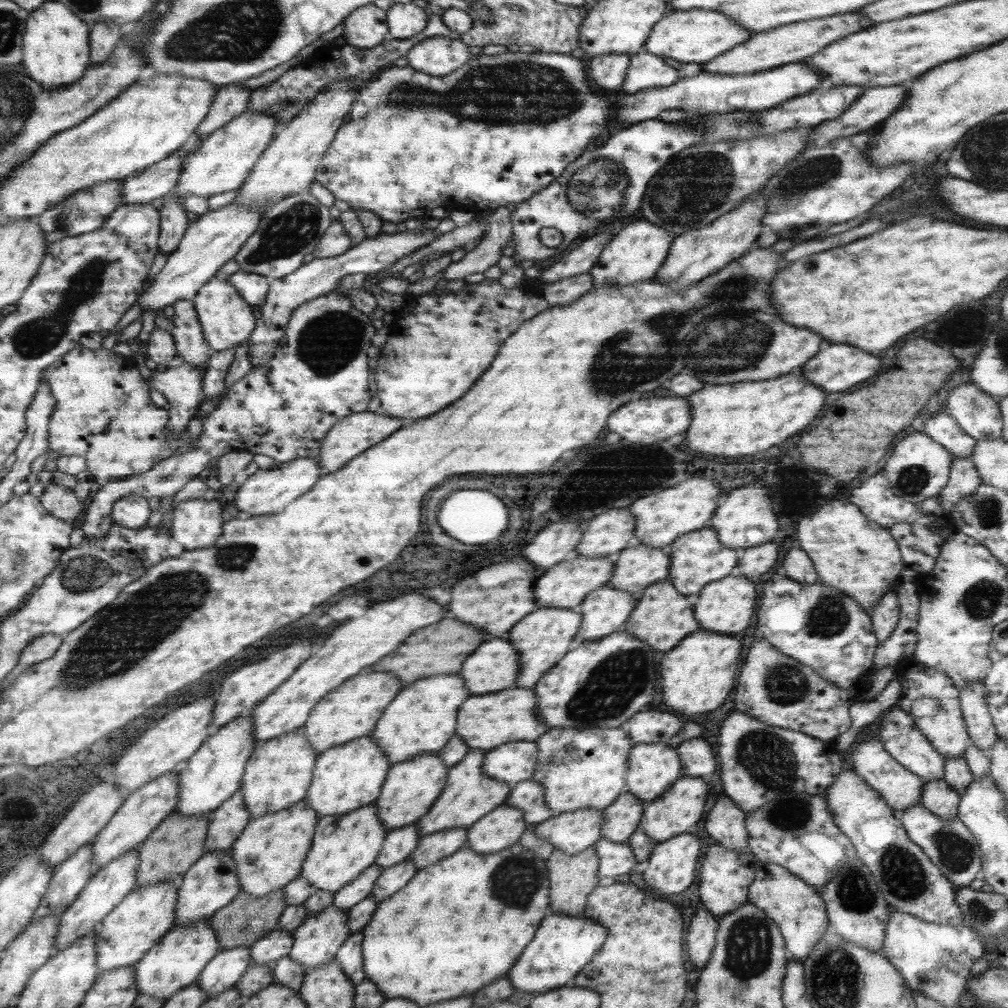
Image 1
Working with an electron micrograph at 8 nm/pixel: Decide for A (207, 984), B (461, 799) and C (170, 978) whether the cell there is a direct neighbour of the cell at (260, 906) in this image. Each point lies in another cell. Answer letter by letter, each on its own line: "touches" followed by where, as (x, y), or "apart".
A: touches (234, 946)
B: apart
C: touches (213, 933)

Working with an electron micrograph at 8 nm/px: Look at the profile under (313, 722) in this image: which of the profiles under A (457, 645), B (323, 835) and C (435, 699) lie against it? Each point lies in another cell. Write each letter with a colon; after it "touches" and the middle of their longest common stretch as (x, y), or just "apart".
A: touches (389, 672)
B: apart
C: touches (382, 710)

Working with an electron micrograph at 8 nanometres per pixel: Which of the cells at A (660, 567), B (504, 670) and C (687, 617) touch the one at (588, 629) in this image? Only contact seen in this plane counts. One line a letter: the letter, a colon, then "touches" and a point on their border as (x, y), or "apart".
A: touches (621, 589)
B: apart
C: touches (629, 613)

